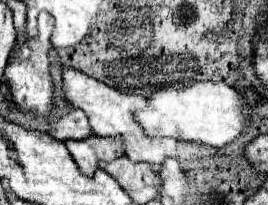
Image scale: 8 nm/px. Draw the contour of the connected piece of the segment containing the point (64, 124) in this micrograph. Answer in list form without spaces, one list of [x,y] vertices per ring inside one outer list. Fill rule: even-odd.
[[[73,110],[71,114],[59,118],[57,122],[51,122],[49,132],[57,140],[83,140],[83,138],[95,134],[91,130],[91,126],[87,122],[87,114],[83,114],[83,110]]]

